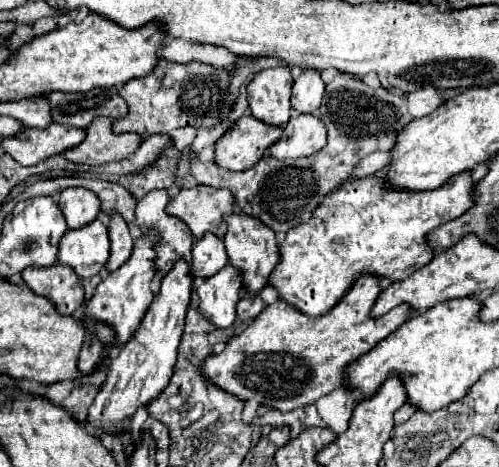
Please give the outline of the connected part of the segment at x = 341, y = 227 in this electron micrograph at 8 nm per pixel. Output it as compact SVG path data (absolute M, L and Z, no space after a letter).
M461 172L449 178L445 186L427 192L393 192L385 188L379 176L345 182L337 192L325 196L311 220L287 232L279 244L281 260L269 278L269 286L305 316L321 316L363 274L389 278L391 282L405 280L433 258L425 236L433 228L459 218L473 204L473 184L469 172Z

